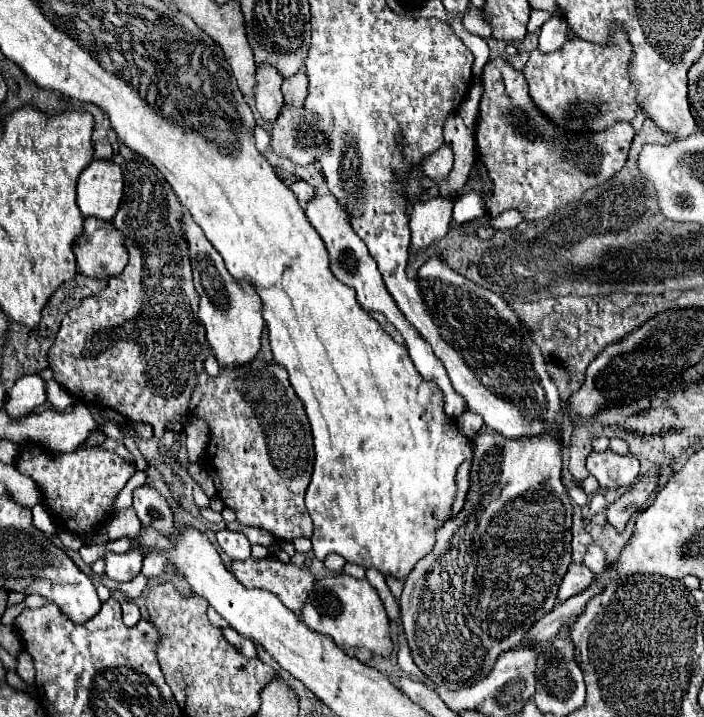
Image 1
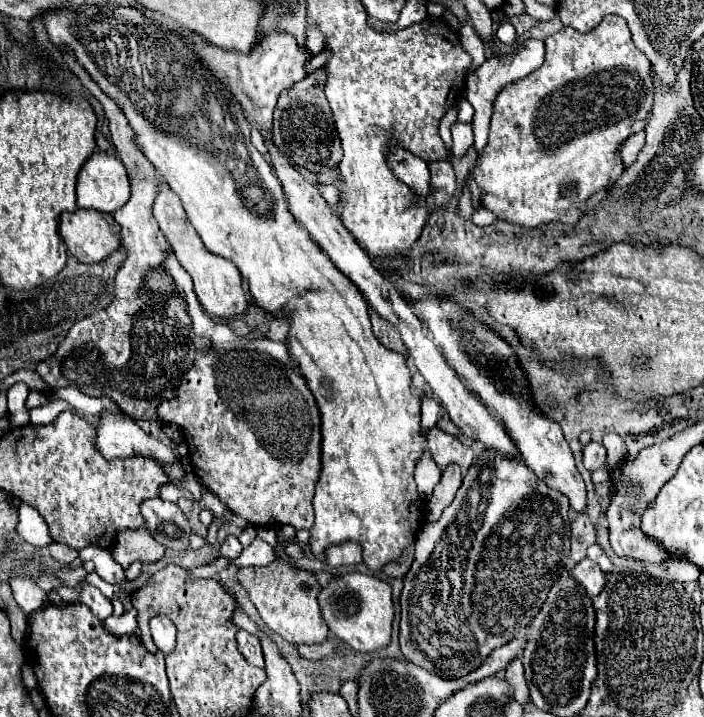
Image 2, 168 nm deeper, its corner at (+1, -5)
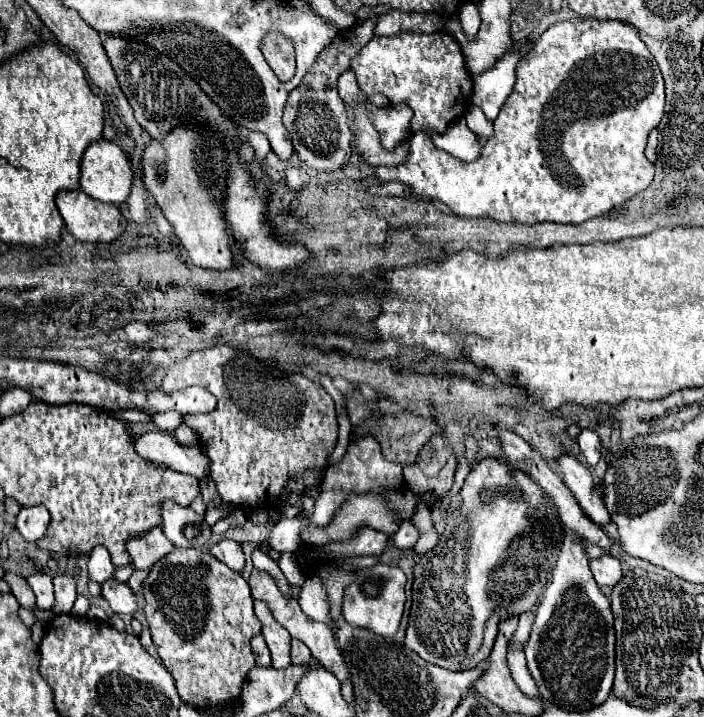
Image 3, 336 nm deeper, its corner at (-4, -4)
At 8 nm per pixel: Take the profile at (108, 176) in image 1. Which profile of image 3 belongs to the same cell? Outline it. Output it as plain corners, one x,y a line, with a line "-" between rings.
99,138
91,146
87,146
81,158
81,182
79,182
85,194
107,204
121,204
127,200
131,192
131,182
133,182
133,170
129,166
129,158
117,144

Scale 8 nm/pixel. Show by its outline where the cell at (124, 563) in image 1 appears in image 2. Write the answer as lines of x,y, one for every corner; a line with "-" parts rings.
88,545
88,547
80,549
80,557
94,561
96,573
98,573
106,583
120,585
120,583
126,581
124,569
114,561
110,549
100,549
98,545

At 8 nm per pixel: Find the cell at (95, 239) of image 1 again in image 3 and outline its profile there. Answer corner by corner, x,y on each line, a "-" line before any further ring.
61,190
55,196
67,230
83,242
113,242
127,228
115,204
101,204
79,190

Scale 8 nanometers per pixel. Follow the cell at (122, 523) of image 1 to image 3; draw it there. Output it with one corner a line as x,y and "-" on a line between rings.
157,526
151,532
145,532
143,536
129,540
127,548
133,558
133,568
149,570
157,560
161,560
163,556
173,552
175,546
165,538
161,528

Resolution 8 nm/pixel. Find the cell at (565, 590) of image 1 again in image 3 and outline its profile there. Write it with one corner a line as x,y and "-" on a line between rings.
603,554
601,558
595,558
589,564
599,588
613,588
623,578
621,562
611,554

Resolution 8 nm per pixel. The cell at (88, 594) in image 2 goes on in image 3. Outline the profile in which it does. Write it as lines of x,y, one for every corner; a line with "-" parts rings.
111,578
111,580
103,582
101,588
103,588
103,598
109,602
109,606
115,614
133,616
139,610
137,596
133,594
133,590
127,584
121,584
121,582

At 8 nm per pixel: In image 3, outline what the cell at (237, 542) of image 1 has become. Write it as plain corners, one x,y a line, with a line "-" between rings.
219,540
217,544
211,546
211,554
215,558
219,558
221,562
225,562
235,572
241,572
245,566
245,556
243,556
241,544
235,540

